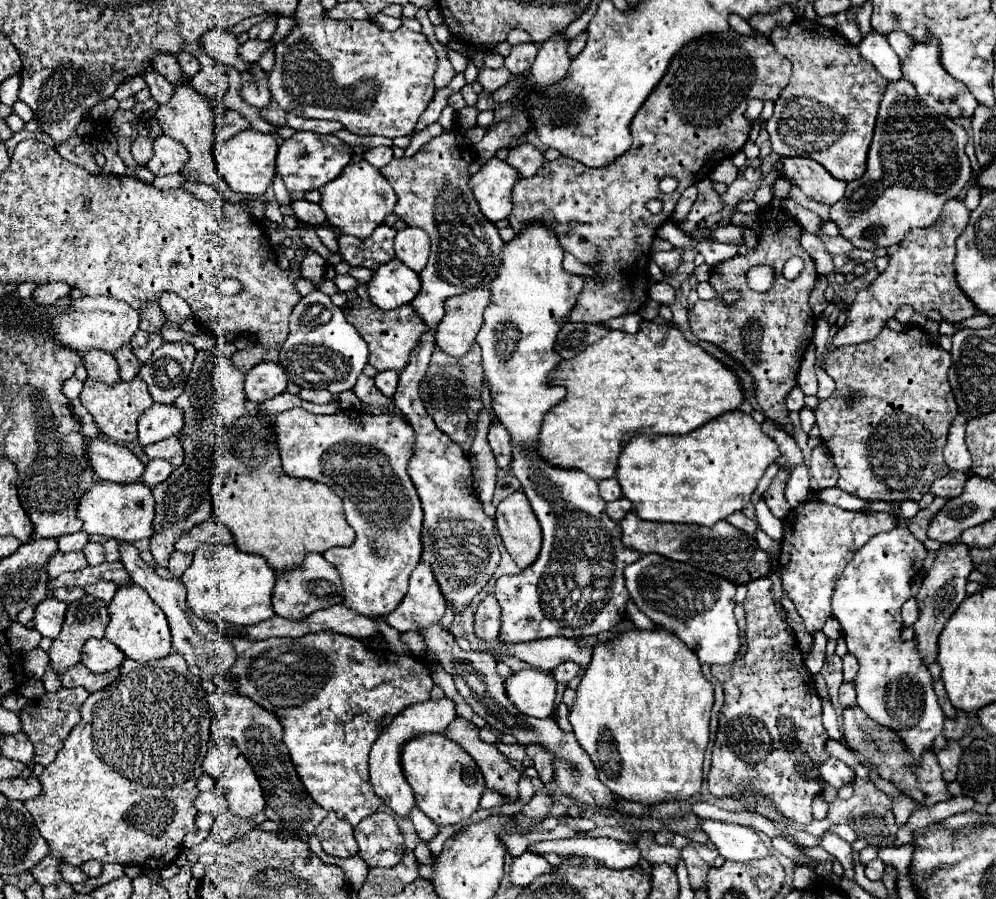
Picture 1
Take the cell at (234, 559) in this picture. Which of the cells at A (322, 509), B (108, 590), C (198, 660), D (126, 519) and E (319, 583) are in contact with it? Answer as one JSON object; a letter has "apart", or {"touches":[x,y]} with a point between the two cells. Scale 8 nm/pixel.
{"A":{"touches":[256,555]},"B":"apart","C":{"touches":[189,607]},"D":"apart","E":{"touches":[272,593]}}

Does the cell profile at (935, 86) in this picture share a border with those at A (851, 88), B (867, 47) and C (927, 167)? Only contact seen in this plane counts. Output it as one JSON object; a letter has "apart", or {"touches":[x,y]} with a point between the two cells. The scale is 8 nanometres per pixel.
{"A":"apart","B":{"touches":[901,69]},"C":{"touches":[926,102]}}

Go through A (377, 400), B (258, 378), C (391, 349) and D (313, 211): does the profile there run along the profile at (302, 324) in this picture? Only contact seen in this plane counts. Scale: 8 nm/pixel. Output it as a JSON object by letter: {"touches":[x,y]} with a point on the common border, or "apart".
{"A":{"touches":[356,380]},"B":{"touches":[284,370]},"C":{"touches":[358,333]},"D":"apart"}

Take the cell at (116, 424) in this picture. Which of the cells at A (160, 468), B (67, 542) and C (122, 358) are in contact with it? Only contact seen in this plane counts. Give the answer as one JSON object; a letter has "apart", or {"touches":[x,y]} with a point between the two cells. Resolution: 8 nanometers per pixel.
{"A":"apart","B":"apart","C":{"touches":[128,380]}}

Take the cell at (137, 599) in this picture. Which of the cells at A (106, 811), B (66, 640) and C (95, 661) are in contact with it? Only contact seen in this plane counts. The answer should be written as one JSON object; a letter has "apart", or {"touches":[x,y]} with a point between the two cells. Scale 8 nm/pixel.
{"A":{"touches":[148,660]},"B":{"touches":[109,619]},"C":{"touches":[115,645]}}

